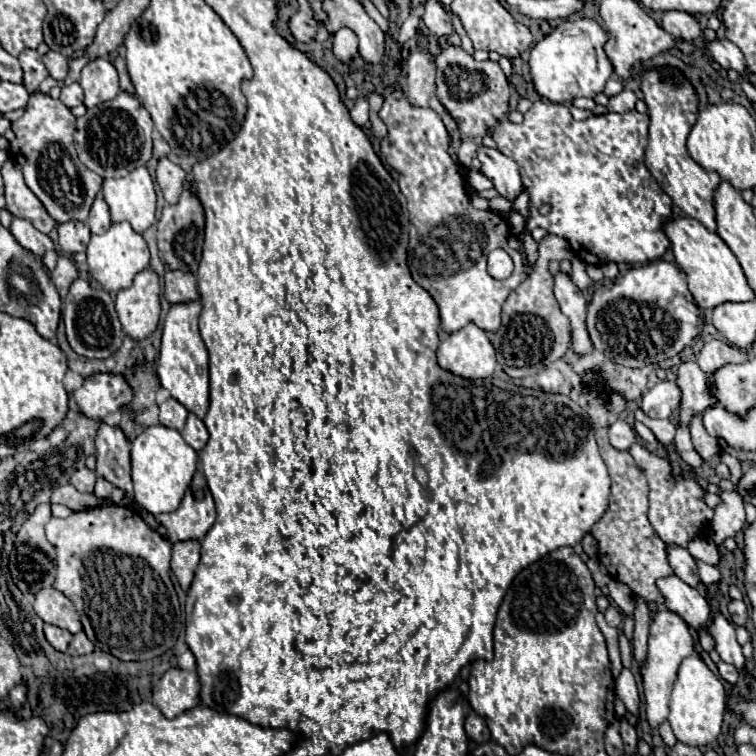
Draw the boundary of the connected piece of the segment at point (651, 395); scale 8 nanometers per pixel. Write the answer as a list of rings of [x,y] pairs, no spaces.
[[[665,379],[665,381],[659,381],[655,387],[651,387],[643,395],[641,409],[649,417],[665,419],[665,417],[669,417],[677,411],[679,401],[681,401],[681,389],[679,389],[677,381],[675,379]]]

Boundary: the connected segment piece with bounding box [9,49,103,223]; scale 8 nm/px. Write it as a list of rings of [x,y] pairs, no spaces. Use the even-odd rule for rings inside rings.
[[[25,49],[17,59],[23,69],[23,85],[29,89],[31,97],[23,117],[19,117],[13,123],[15,139],[9,143],[9,153],[15,155],[15,161],[25,175],[27,187],[37,195],[37,199],[43,203],[47,213],[57,223],[67,223],[67,221],[85,223],[103,179],[97,173],[89,171],[75,153],[73,145],[75,117],[71,115],[71,111],[59,99],[35,91],[39,89],[43,79],[49,77],[39,53],[33,49]]]

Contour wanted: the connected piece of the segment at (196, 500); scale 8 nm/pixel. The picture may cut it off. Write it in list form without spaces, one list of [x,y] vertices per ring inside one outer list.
[[[201,471],[195,473],[177,511],[155,515],[155,519],[167,529],[171,543],[185,539],[201,541],[213,527],[215,517],[215,503]]]

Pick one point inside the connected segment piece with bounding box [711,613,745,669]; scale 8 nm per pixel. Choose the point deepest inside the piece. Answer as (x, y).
(723, 631)

